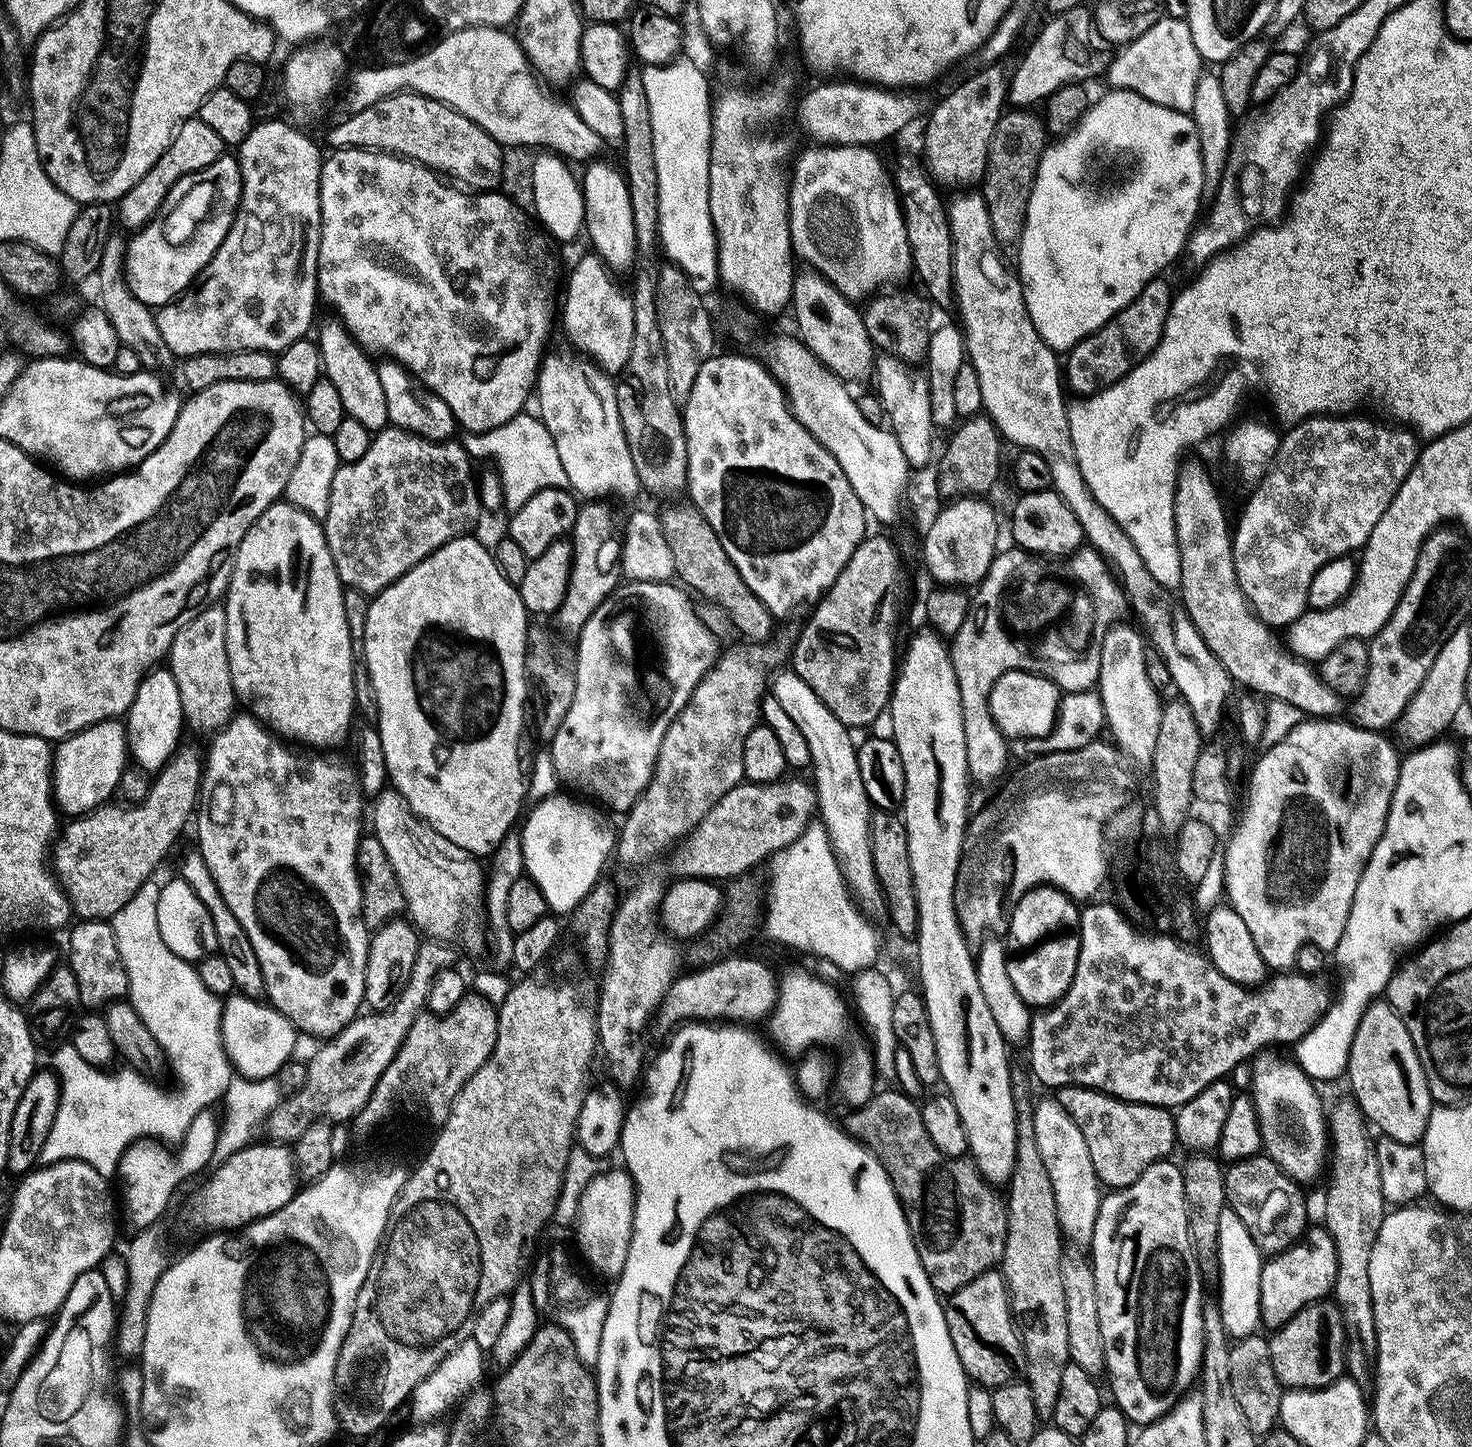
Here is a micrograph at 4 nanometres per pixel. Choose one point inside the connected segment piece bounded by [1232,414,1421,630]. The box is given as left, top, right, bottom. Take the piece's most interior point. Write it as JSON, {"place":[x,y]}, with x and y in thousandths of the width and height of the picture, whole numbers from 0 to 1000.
{"place":[906,329]}

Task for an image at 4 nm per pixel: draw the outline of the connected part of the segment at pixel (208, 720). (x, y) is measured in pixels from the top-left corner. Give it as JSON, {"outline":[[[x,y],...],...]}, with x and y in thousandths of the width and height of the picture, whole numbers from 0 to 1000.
{"outline":[[[151,419],[137,420],[132,427],[121,435],[113,454],[113,460],[118,466],[118,471],[121,471],[127,501],[133,506],[149,506],[162,489],[156,469],[156,455],[154,455],[154,424]]]}

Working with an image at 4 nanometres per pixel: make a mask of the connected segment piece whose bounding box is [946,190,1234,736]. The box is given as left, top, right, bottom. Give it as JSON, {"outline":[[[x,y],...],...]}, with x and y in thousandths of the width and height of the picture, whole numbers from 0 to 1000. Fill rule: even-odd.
{"outline":[[[655,131],[647,139],[643,141],[644,156],[647,162],[647,200],[648,202],[648,214],[652,218],[651,226],[654,227],[654,236],[657,251],[662,253],[664,258],[664,265],[667,266],[668,284],[675,292],[680,302],[691,310],[702,312],[707,314],[713,325],[714,337],[727,350],[728,354],[735,364],[737,374],[743,378],[757,394],[764,407],[764,411],[767,415],[768,422],[774,426],[774,433],[777,436],[781,446],[788,451],[792,460],[794,461],[797,475],[802,477],[802,483],[809,489],[811,498],[814,499],[816,508],[822,509],[825,507],[832,493],[834,484],[838,476],[837,467],[828,457],[827,453],[821,446],[819,442],[814,438],[808,424],[804,420],[804,417],[791,404],[786,402],[780,395],[776,384],[768,375],[767,370],[757,361],[755,356],[743,344],[743,341],[738,336],[735,330],[735,325],[732,322],[732,317],[730,314],[730,305],[727,303],[727,292],[726,291],[726,279],[723,276],[724,266],[721,265],[721,252],[718,244],[705,231],[702,223],[698,216],[696,208],[696,198],[693,191],[682,183],[681,172],[675,164],[675,158],[673,156],[673,148],[668,135],[663,131]]]}

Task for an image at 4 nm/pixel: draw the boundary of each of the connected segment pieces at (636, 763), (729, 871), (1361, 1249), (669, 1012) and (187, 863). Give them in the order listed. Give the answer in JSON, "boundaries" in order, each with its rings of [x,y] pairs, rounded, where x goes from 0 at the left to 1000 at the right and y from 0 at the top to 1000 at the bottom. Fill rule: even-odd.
{"boundaries":[[[[444,402],[425,403],[423,405],[419,406],[415,412],[412,412],[409,416],[409,419],[406,419],[406,422],[404,422],[404,424],[401,424],[401,427],[393,435],[394,443],[391,445],[391,451],[390,448],[390,464],[391,466],[390,482],[387,485],[387,491],[385,491],[385,496],[382,496],[382,502],[379,502],[379,506],[374,509],[374,513],[375,513],[374,527],[376,534],[378,534],[378,540],[382,544],[384,542],[385,544],[389,545],[389,546],[386,545],[389,548],[397,551],[401,551],[406,556],[411,556],[412,558],[421,561],[421,563],[426,562],[427,559],[431,557],[432,552],[439,546],[446,531],[446,525],[450,516],[450,510],[452,507],[455,499],[458,499],[459,494],[465,490],[469,480],[471,480],[474,471],[477,471],[477,469],[488,455],[487,440],[484,440],[484,436],[476,430],[474,421],[472,419],[470,421],[470,417],[467,415],[468,410],[464,406],[459,406],[458,404],[459,404],[457,402],[450,404]]],[[[535,538],[522,542],[500,542],[484,558],[482,563],[474,568],[472,574],[459,584],[457,594],[454,597],[456,605],[493,610],[505,603],[511,603],[529,587],[539,583],[552,569],[556,559],[554,544],[548,538]]],[[[915,759],[916,760],[910,760],[908,763],[908,766],[904,766],[904,768],[904,786],[906,790],[904,797],[904,809],[905,807],[905,817],[902,820],[902,827],[899,829],[899,843],[898,843],[899,848],[901,849],[904,856],[906,856],[906,864],[909,867],[909,878],[908,878],[908,889],[906,891],[906,900],[910,903],[910,907],[913,909],[914,916],[917,918],[918,923],[914,929],[914,948],[918,954],[923,957],[927,961],[933,956],[933,954],[933,935],[935,933],[935,917],[933,916],[933,903],[931,897],[931,864],[933,864],[933,856],[936,856],[936,850],[939,847],[940,841],[942,840],[942,833],[940,831],[940,826],[939,825],[939,811],[936,809],[936,800],[935,800],[935,791],[933,786],[929,786],[931,783],[930,777],[927,773],[927,770],[924,765],[921,763],[921,760]]],[[[495,660],[482,668],[460,675],[446,697],[446,706],[457,710],[465,706],[489,706],[490,704],[496,708],[510,708],[520,704],[527,695],[528,672],[516,663],[501,660]]],[[[130,588],[126,590],[125,595],[122,597],[122,607],[126,608],[132,615],[132,618],[135,618],[135,623],[137,623],[137,626],[140,626],[145,639],[148,660],[150,663],[154,665],[154,668],[156,668],[156,674],[159,675],[159,683],[172,690],[179,689],[179,677],[178,676],[178,670],[175,668],[175,662],[170,654],[170,650],[167,648],[167,644],[164,643],[162,636],[159,634],[159,632],[156,632],[156,626],[154,626],[154,623],[151,621],[140,596],[136,592],[135,588]]]]}

